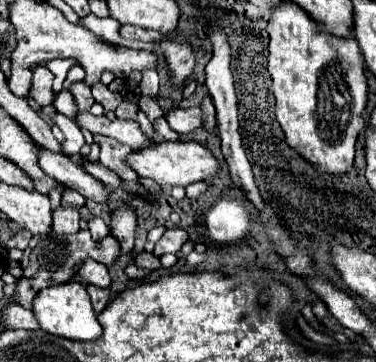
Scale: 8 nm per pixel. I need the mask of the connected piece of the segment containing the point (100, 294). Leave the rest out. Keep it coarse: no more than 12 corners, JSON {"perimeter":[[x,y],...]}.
{"perimeter":[[86,285],[92,307],[100,313],[110,299],[108,289]]}

